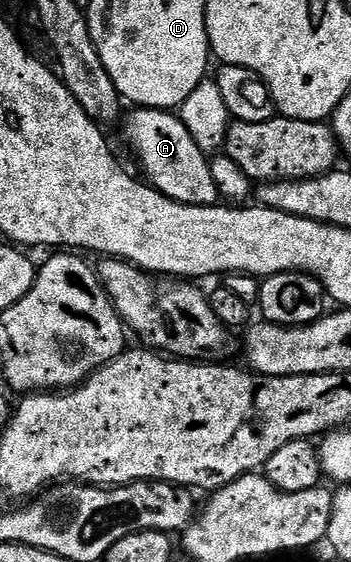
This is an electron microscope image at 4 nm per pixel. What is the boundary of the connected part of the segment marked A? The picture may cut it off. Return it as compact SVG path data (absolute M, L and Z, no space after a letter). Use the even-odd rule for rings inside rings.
M134 107L125 114L125 121L126 141L134 148L149 184L168 199L185 205L219 204L218 188L210 174L211 162L207 154L196 147L196 139L188 135L188 127L184 127L177 112Z

